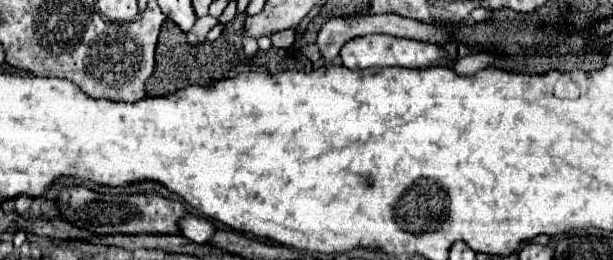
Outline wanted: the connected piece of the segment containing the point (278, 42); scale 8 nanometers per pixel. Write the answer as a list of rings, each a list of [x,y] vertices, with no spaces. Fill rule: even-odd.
[[[284,30],[272,36],[272,44],[276,48],[290,48],[294,44],[294,30]]]

